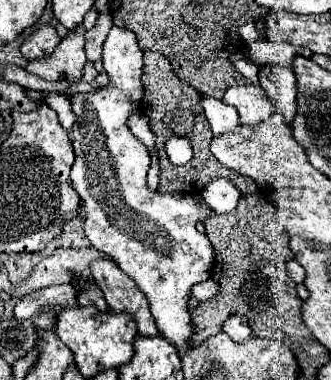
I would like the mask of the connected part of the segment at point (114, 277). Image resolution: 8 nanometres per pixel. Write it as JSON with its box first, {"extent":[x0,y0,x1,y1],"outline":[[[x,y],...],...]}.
{"extent":[91,257,159,337],"outline":[[[107,257],[95,259],[91,263],[91,275],[95,283],[101,287],[109,309],[131,313],[137,323],[139,335],[145,335],[145,337],[159,335],[159,329],[153,323],[155,319],[149,313],[147,297],[141,293],[141,289],[131,277],[123,275],[117,263],[113,263]]]}

